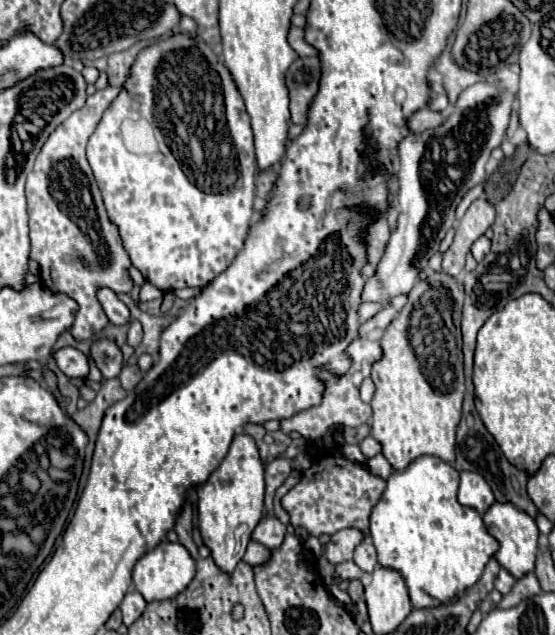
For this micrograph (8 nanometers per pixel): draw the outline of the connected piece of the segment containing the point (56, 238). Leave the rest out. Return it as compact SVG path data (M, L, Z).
M108 86L88 96L86 104L50 134L26 180L32 242L30 258L40 264L40 280L44 286L64 292L80 304L74 326L70 328L76 340L86 340L102 332L108 324L108 316L96 298L100 286L108 286L114 292L130 292L134 286L128 274L130 258L122 246L118 228L106 214L98 184L86 160L86 142L118 92L120 88Z

